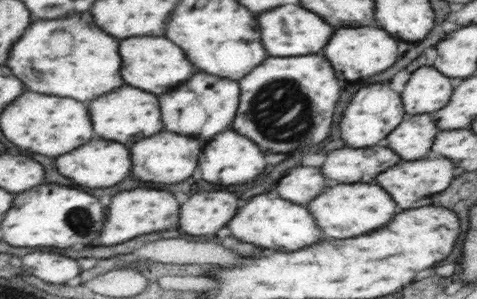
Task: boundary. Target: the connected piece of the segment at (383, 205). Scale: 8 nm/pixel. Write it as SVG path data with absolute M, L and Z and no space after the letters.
M338 184L323 192L308 202L306 207L311 211L316 226L330 238L352 238L368 234L388 224L388 220L394 216L396 206L392 198L376 184Z

